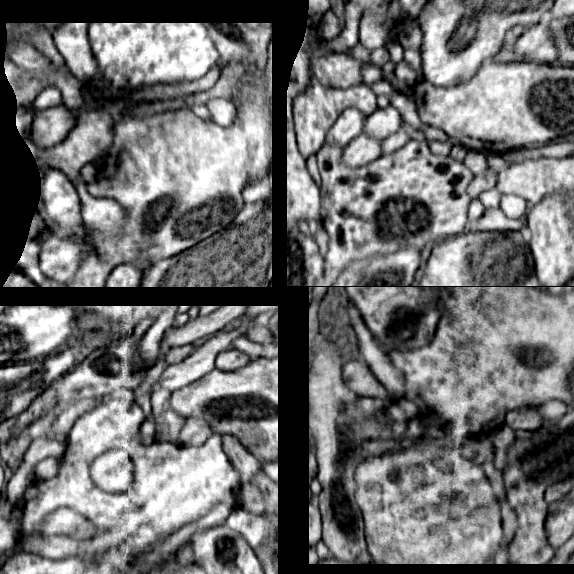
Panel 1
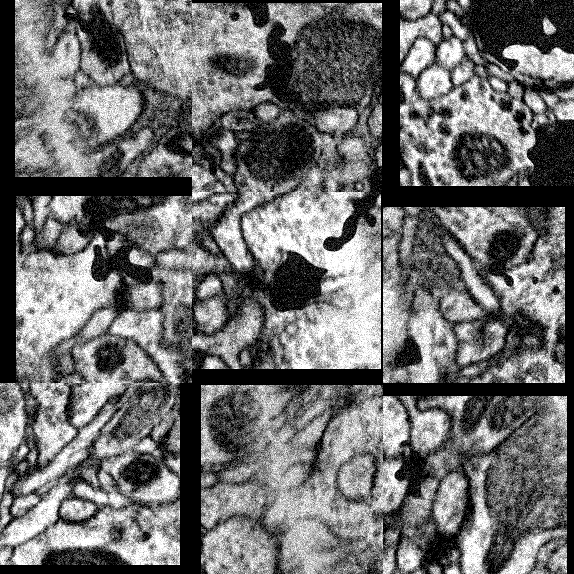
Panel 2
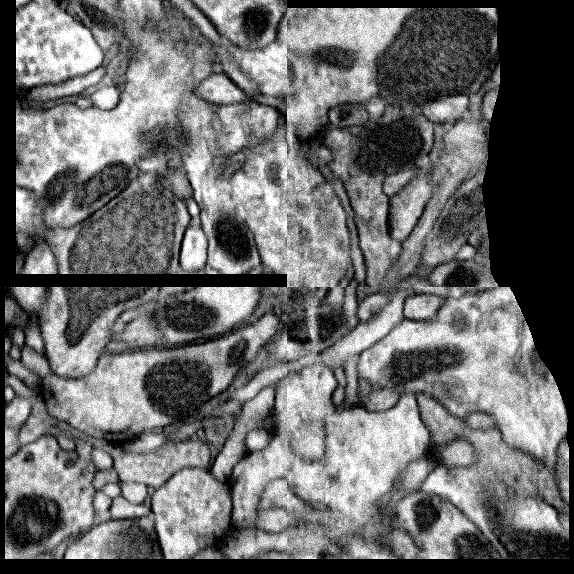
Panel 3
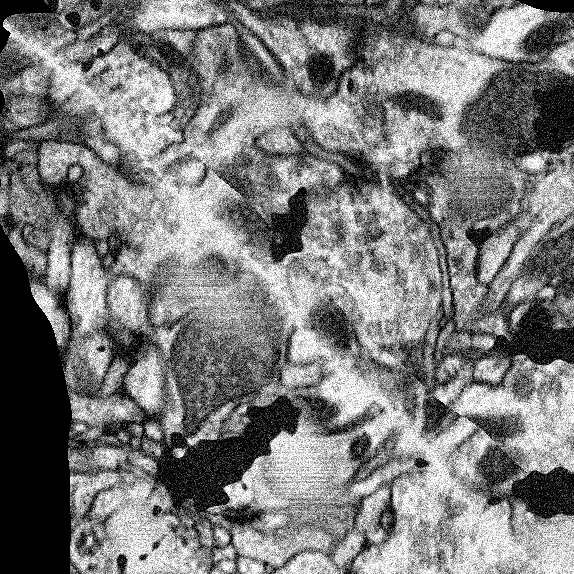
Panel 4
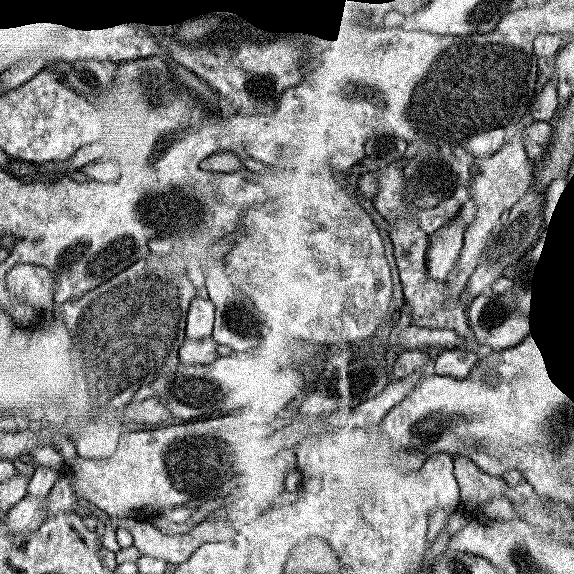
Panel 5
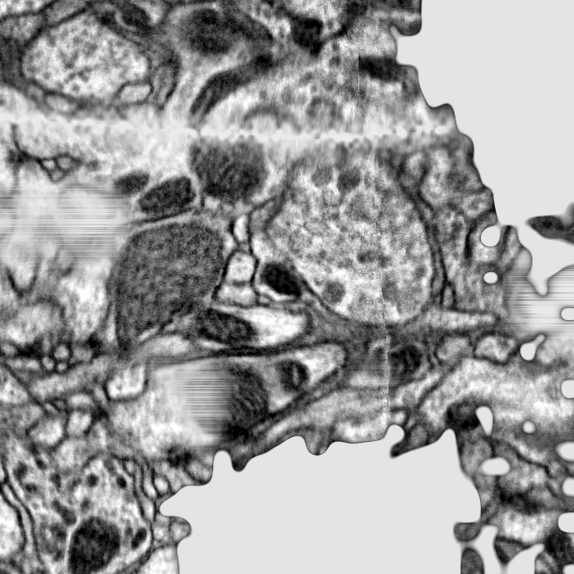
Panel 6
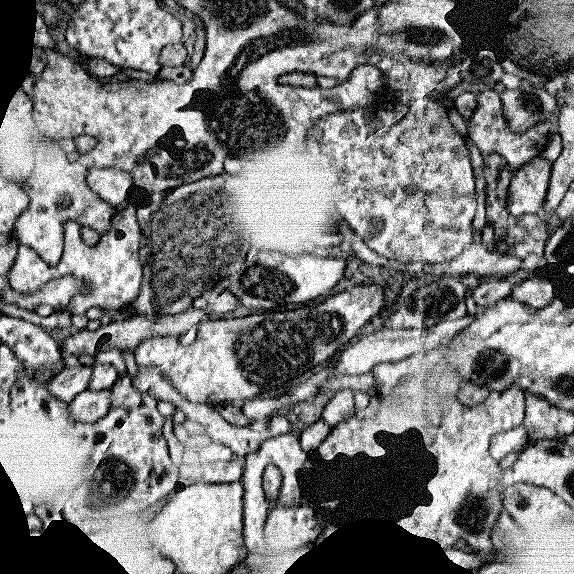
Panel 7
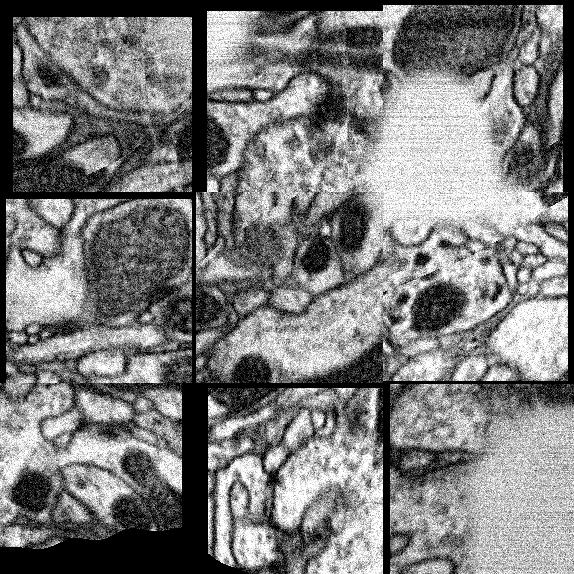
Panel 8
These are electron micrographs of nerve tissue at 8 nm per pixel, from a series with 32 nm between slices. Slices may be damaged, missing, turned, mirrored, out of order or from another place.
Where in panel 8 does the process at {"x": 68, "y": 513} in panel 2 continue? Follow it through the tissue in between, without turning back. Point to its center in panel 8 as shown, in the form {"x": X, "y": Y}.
{"x": 294, "y": 302}

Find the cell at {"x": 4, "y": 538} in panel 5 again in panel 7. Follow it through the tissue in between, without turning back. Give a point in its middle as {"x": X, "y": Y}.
{"x": 107, "y": 461}

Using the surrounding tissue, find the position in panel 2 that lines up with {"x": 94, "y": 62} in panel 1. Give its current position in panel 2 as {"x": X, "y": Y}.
{"x": 249, "y": 255}

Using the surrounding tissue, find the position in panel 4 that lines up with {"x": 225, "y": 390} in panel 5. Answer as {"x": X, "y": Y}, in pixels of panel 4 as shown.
{"x": 329, "y": 409}

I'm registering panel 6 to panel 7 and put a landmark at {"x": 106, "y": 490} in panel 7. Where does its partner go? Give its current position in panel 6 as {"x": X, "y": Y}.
{"x": 88, "y": 554}

